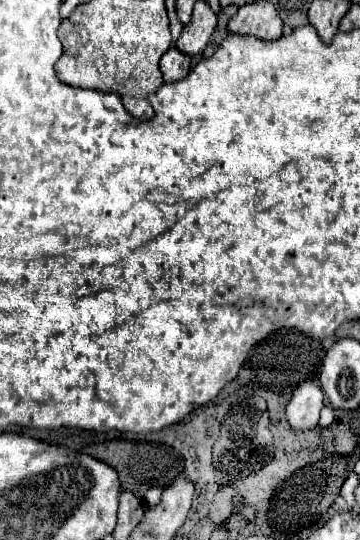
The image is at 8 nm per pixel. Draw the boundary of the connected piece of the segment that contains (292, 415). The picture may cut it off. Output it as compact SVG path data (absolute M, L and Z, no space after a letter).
M305 380L293 390L293 398L285 408L285 418L293 430L313 430L319 422L319 412L323 408L325 394L323 390L311 382Z

